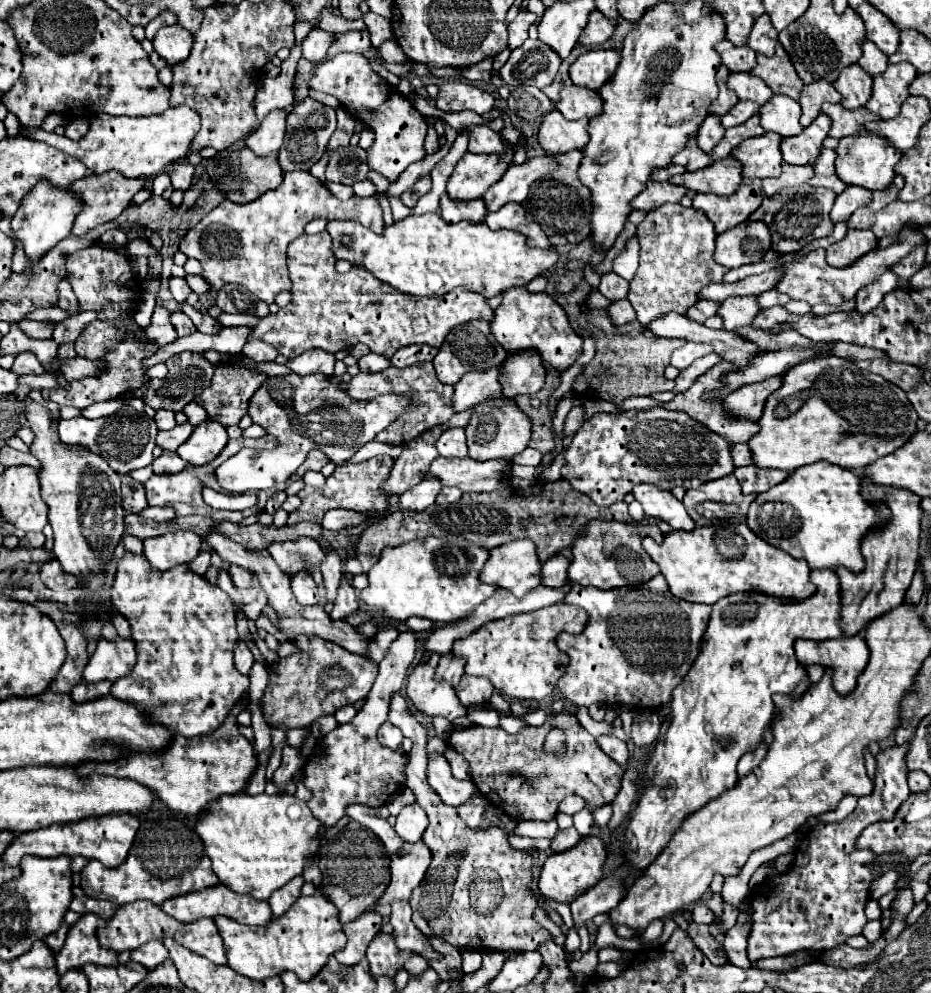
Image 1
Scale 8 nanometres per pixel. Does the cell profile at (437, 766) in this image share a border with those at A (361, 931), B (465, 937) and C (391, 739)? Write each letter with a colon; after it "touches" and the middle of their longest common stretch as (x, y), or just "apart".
A: apart
B: touches (432, 788)
C: apart

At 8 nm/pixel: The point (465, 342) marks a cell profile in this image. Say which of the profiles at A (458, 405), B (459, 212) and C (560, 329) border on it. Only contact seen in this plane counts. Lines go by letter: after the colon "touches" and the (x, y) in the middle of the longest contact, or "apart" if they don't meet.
A: touches (476, 370)
B: apart
C: touches (497, 340)

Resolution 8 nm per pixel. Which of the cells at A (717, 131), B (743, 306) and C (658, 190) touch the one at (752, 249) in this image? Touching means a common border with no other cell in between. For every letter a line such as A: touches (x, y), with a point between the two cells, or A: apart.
A: apart
B: apart
C: apart

